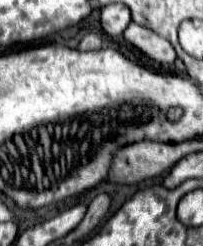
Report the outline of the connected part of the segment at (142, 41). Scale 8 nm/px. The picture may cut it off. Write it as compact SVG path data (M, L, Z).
M131 23L123 37L133 43L135 47L139 47L145 55L149 55L151 59L155 61L161 61L161 63L173 63L175 61L175 49L171 47L171 43L157 35L155 31L151 31L149 27L143 27L143 25L137 25L137 23Z

